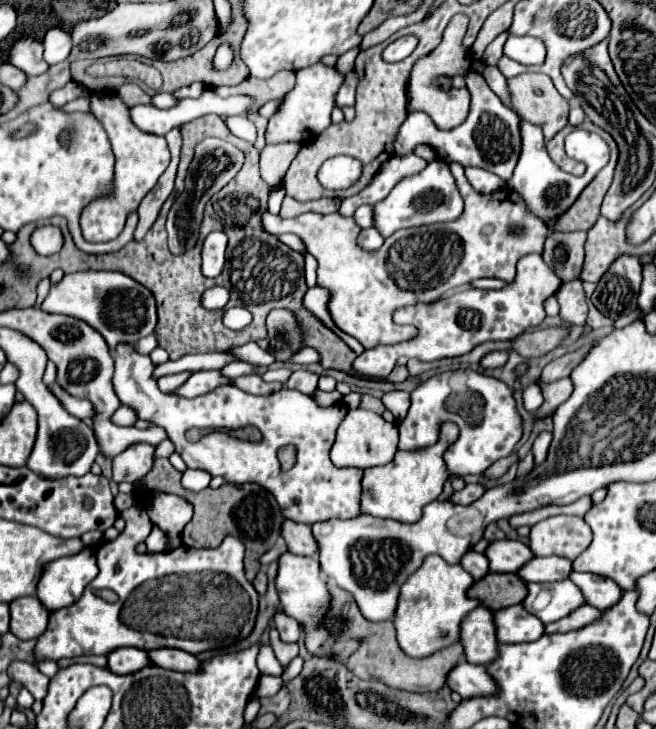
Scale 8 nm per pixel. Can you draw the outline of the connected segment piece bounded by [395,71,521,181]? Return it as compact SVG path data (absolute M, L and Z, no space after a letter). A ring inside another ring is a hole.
M471 71L471 111L465 125L459 125L451 131L441 131L435 127L427 113L409 113L399 129L395 153L404 156L405 153L411 153L419 143L431 145L447 163L455 161L463 167L481 167L499 175L503 181L509 181L517 165L517 157L521 155L521 117L501 103L501 99L485 83L483 75Z

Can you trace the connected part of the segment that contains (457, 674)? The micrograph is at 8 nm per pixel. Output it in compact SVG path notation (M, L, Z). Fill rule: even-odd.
M461 661L461 665L457 665L449 673L447 685L463 699L495 697L495 693L499 693L499 685L497 681L493 681L487 669L481 665L469 665L467 661Z

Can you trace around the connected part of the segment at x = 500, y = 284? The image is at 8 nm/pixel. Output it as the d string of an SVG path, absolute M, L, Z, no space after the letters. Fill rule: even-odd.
M479 279L479 281L471 283L471 285L477 287L477 289L503 289L509 283L507 281L501 281L501 279Z

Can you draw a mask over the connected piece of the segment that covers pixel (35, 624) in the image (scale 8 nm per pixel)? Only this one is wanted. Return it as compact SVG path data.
M21 597L11 603L11 633L19 639L37 639L45 633L49 611L37 597Z

